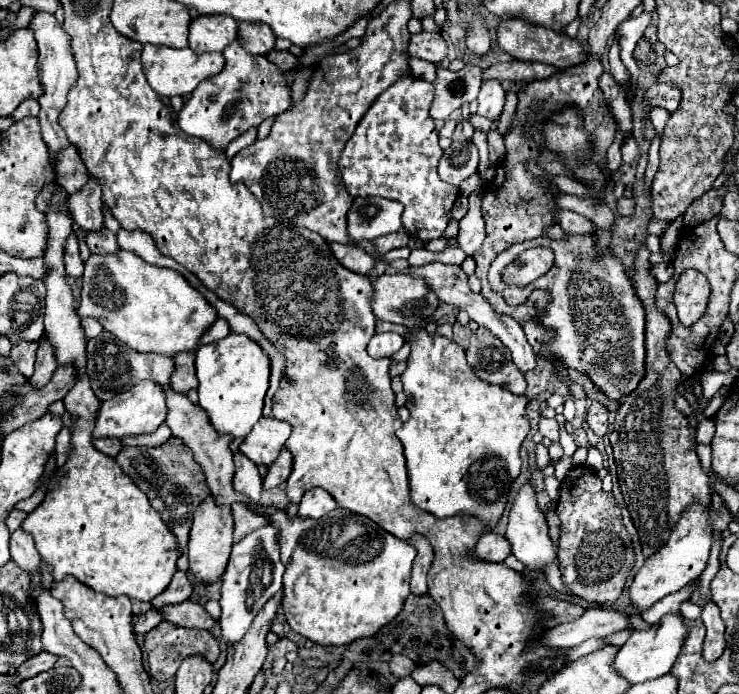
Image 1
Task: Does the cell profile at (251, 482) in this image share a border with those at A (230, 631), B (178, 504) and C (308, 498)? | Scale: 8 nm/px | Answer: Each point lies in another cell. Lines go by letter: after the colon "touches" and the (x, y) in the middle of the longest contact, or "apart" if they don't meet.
A: apart
B: apart
C: apart

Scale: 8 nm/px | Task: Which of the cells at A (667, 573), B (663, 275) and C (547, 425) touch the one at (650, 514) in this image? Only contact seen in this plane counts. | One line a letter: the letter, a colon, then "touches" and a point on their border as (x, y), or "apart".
A: touches (676, 523)
B: touches (652, 274)
C: apart

